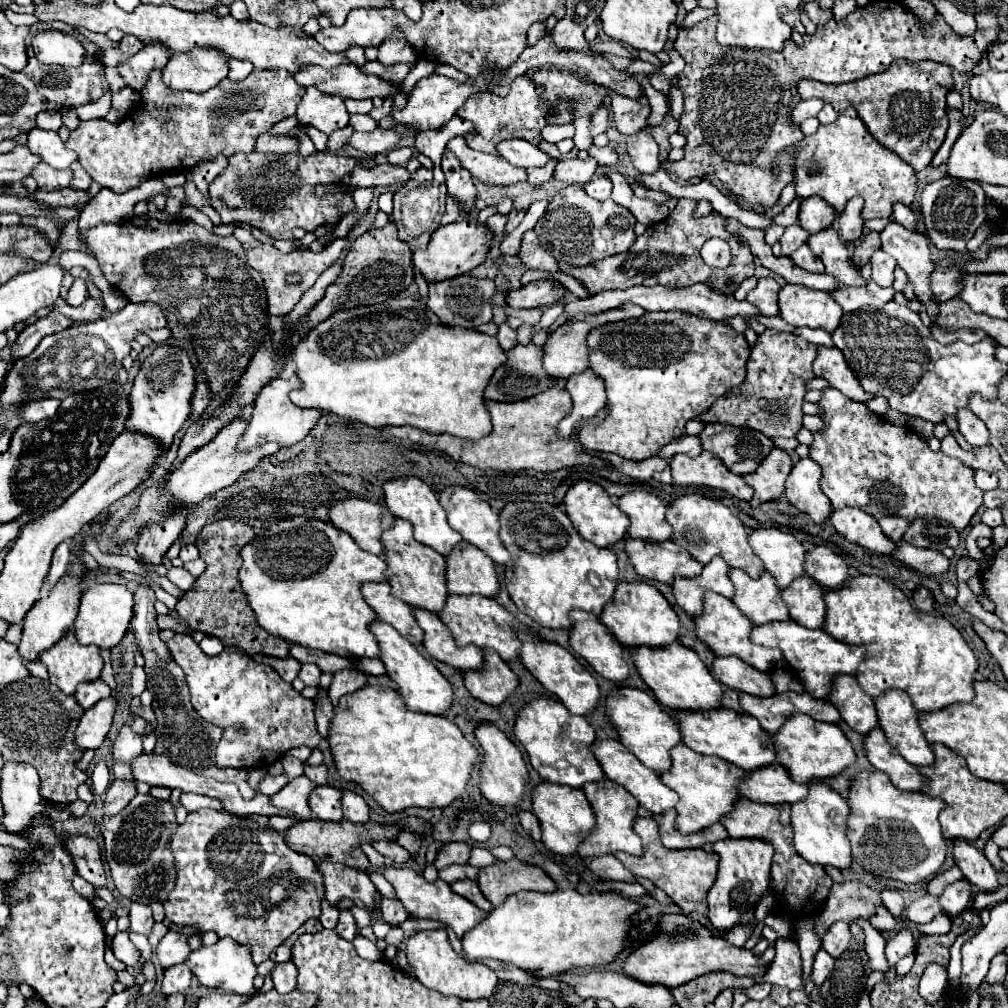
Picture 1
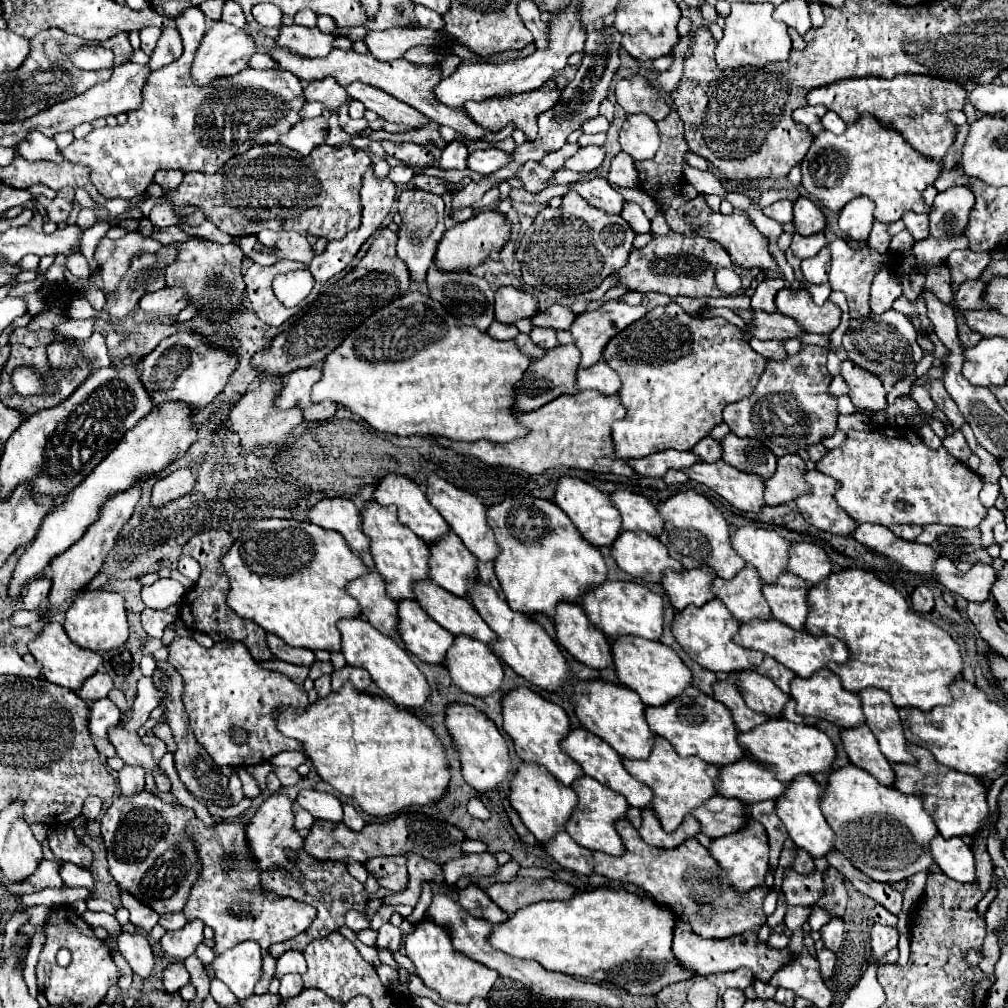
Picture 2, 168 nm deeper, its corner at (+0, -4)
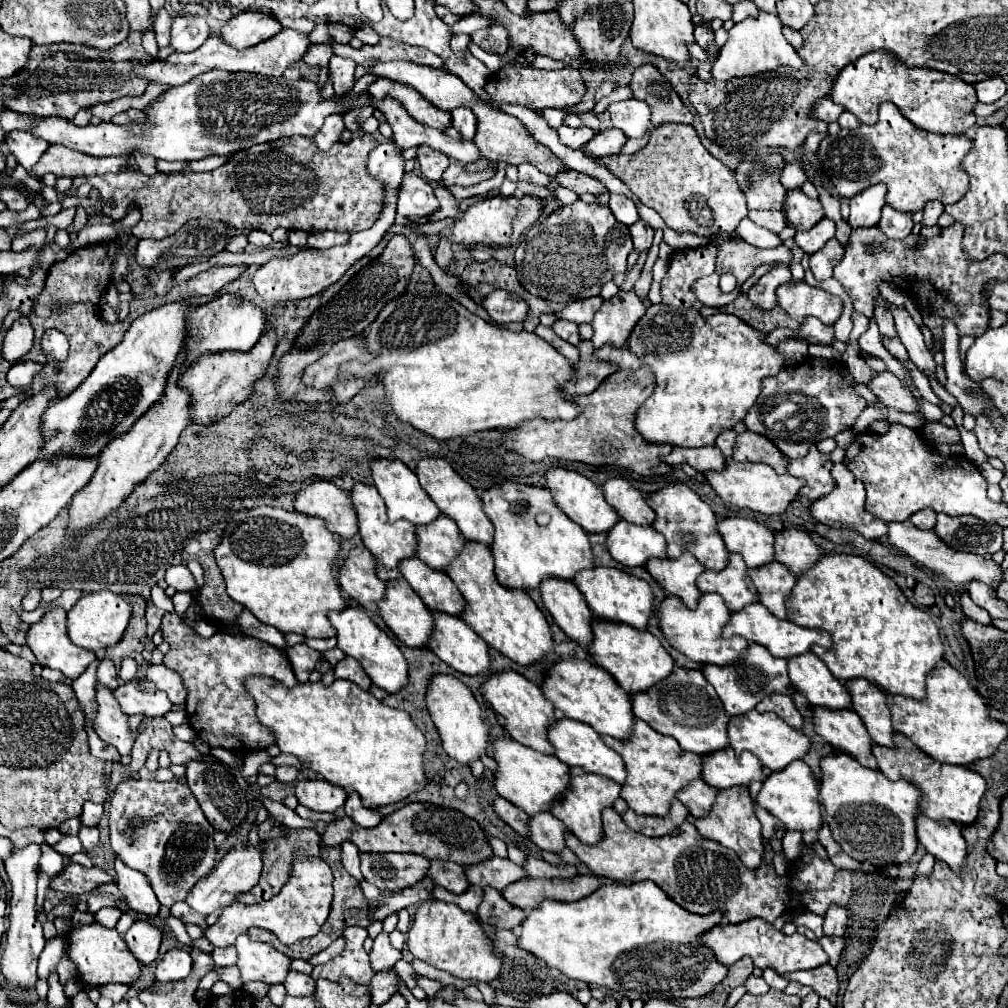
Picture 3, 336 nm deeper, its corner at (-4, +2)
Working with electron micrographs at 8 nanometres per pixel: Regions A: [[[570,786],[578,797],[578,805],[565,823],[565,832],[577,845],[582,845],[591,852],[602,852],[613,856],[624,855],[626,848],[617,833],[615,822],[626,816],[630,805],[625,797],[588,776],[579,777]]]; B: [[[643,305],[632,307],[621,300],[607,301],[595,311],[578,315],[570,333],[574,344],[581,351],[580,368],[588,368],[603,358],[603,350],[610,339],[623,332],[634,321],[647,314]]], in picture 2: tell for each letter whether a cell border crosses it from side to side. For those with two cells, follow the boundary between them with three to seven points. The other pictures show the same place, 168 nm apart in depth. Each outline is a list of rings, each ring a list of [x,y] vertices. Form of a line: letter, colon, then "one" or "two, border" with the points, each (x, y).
A: one
B: one

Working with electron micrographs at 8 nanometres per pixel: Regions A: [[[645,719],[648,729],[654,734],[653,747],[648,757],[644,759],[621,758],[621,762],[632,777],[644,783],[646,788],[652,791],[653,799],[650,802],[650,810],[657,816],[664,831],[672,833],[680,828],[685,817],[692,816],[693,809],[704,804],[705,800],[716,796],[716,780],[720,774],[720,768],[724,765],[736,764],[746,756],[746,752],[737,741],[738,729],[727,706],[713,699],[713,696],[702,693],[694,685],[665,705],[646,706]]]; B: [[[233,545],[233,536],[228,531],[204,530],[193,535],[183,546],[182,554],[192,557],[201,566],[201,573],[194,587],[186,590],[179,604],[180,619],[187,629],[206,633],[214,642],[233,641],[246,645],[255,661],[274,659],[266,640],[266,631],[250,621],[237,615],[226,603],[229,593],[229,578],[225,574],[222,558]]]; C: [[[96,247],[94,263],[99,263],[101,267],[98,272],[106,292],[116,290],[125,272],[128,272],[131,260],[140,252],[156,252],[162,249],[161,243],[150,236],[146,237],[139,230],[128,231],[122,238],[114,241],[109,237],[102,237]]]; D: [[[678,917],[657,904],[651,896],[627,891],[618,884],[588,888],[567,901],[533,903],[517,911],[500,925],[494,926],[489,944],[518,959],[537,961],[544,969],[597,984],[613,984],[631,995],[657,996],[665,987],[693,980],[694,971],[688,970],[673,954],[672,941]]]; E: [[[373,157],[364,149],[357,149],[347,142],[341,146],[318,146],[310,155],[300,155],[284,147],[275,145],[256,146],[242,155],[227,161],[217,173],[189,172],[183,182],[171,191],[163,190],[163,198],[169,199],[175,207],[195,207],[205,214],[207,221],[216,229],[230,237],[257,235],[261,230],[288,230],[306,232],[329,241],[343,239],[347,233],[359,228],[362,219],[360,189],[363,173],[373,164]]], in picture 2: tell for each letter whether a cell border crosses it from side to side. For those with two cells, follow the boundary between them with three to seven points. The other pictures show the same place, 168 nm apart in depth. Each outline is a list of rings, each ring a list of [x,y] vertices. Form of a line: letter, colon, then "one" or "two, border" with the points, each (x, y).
A: two, border (654, 735), (662, 736), (681, 756), (696, 755), (719, 768)
B: one
C: one
D: one
E: one

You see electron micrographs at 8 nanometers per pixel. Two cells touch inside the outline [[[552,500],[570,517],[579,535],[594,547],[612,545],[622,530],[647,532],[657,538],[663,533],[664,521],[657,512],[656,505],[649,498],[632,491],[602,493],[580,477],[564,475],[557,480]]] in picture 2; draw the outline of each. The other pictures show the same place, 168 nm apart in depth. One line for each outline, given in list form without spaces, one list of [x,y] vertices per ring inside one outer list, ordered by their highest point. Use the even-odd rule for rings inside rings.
[[[564,475],[558,479],[552,500],[570,517],[579,535],[594,547],[612,545],[622,531],[622,517],[611,502],[609,494],[602,493],[594,485],[582,481],[580,477]]]
[[[628,490],[609,494],[614,507],[622,517],[622,530],[647,532],[652,537],[661,536],[664,521],[649,498]]]

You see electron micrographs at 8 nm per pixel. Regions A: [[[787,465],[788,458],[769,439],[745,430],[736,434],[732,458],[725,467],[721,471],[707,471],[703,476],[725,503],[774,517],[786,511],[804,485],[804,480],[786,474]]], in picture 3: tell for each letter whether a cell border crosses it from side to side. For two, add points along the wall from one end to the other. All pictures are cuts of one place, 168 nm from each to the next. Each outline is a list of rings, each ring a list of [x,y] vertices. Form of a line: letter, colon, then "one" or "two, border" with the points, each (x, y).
A: two, border (732, 458), (740, 461), (765, 462), (777, 473), (785, 474)

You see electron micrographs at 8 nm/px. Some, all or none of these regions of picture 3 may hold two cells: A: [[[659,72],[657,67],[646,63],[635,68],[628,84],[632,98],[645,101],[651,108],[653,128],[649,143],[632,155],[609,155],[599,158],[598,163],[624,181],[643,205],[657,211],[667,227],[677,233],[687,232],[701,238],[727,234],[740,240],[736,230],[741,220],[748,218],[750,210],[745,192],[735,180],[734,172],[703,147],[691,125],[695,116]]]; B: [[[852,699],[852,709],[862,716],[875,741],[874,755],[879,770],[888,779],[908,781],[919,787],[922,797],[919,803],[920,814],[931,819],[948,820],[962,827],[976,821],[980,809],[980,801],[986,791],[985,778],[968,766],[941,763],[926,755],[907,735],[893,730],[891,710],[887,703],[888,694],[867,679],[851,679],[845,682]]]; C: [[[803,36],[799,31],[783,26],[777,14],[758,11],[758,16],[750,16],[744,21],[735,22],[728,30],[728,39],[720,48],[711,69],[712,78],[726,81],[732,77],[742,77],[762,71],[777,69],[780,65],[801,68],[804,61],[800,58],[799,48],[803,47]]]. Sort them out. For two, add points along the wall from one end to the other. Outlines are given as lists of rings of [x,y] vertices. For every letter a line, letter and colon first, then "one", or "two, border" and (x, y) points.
A: two, border (690, 124), (684, 122), (662, 122), (653, 126)
B: two, border (895, 732), (892, 735), (892, 747), (875, 744)
C: two, border (784, 26), (781, 29), (784, 38), (797, 50)

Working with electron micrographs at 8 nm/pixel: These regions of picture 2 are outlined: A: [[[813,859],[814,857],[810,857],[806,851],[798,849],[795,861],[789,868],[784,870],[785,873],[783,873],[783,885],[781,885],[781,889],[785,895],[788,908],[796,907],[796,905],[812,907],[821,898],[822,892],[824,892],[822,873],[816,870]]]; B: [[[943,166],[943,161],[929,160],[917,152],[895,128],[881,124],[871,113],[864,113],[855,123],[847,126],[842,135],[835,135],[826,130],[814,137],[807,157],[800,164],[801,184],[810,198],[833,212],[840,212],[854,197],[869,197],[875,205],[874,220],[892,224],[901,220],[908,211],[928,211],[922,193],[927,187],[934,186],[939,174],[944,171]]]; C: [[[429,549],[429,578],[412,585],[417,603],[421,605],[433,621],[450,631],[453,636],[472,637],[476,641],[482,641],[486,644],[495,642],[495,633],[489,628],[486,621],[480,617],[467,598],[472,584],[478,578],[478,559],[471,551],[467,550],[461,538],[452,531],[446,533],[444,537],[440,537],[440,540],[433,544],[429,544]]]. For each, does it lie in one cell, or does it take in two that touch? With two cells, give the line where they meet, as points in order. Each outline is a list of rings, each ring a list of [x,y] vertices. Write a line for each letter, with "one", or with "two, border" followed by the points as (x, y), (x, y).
A: two, border (789, 867), (804, 873), (815, 871)
B: one
C: two, border (428, 579), (430, 578), (441, 587), (458, 596), (466, 597)

